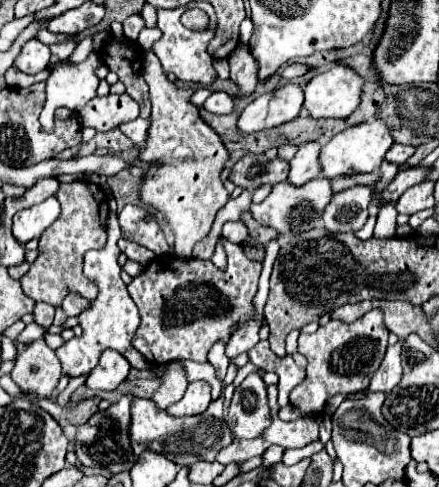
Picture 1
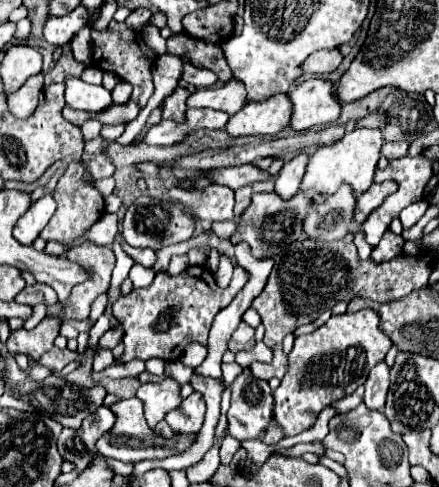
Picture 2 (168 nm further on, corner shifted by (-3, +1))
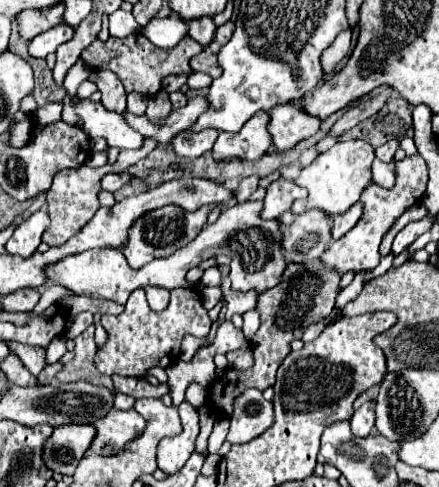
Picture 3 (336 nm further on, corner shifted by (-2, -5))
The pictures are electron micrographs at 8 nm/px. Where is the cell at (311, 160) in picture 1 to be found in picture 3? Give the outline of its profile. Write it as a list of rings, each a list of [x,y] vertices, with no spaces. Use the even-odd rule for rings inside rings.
[[[279,177],[267,187],[267,197],[263,199],[263,219],[277,219],[291,209],[295,199],[303,199],[305,195],[307,191],[303,191],[303,187],[299,187],[295,181]]]

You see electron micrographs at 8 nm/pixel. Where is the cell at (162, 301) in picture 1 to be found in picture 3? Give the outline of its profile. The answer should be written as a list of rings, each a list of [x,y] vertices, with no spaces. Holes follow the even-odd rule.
[[[179,287],[173,289],[171,303],[163,311],[149,309],[147,297],[143,289],[135,289],[125,303],[125,311],[121,315],[103,315],[103,327],[109,333],[105,347],[97,351],[95,365],[105,375],[133,375],[143,377],[143,371],[149,367],[169,367],[177,363],[181,353],[181,341],[185,335],[205,337],[211,331],[209,311],[203,307],[201,293],[195,287]]]

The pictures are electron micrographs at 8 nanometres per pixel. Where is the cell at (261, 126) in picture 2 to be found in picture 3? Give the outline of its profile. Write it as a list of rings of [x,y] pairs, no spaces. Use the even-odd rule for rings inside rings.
[[[259,111],[255,113],[241,131],[237,133],[227,133],[221,131],[215,145],[213,145],[213,155],[217,159],[223,157],[241,157],[241,159],[259,159],[263,153],[271,149],[271,133],[269,133],[269,113]]]

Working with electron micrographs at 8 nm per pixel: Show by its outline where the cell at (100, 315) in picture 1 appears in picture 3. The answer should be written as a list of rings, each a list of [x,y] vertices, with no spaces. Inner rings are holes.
[[[11,341],[11,343],[9,343],[9,349],[15,351],[15,353],[23,359],[23,365],[25,365],[33,375],[39,375],[39,373],[47,367],[45,349],[43,349],[43,347],[31,347],[31,345],[21,345],[21,343]]]

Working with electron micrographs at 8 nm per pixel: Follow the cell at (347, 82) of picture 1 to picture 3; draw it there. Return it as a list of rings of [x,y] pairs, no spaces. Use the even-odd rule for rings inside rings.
[[[283,103],[269,111],[271,135],[277,151],[291,149],[301,139],[311,137],[321,127],[321,119],[309,115],[299,103]]]

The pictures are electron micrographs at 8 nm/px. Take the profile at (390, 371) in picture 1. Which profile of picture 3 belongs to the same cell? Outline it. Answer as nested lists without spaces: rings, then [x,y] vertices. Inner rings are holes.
[[[365,401],[351,417],[351,429],[359,437],[367,437],[373,433],[375,427],[375,401]]]

